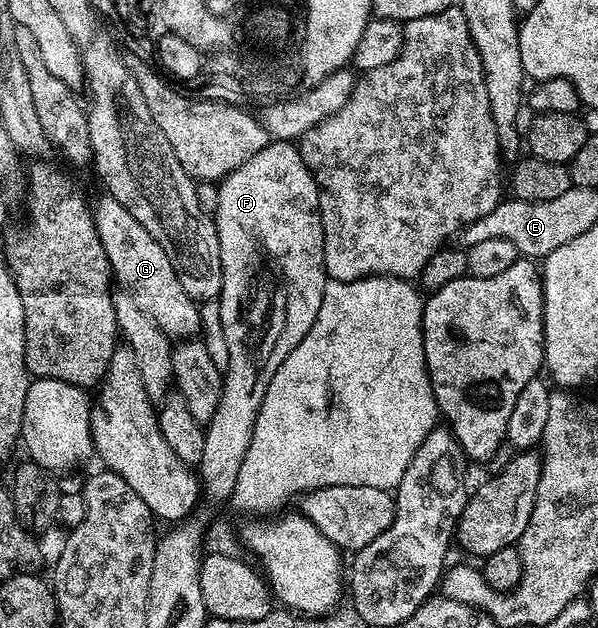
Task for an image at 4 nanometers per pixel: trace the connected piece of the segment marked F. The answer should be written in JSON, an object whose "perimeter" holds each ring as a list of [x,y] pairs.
{"perimeter":[[[279,140],[269,141],[262,152],[254,152],[246,164],[234,168],[218,186],[218,204],[214,211],[214,221],[218,232],[218,244],[220,245],[220,259],[222,260],[222,288],[218,299],[221,308],[222,332],[225,333],[226,346],[229,348],[229,364],[224,374],[224,391],[222,400],[214,412],[214,416],[203,427],[204,443],[202,444],[202,460],[198,467],[198,481],[205,499],[212,502],[224,502],[233,497],[238,484],[238,472],[242,472],[242,460],[246,460],[246,448],[250,448],[250,440],[254,432],[254,424],[258,420],[258,412],[262,408],[262,400],[266,396],[266,388],[270,388],[270,380],[274,380],[274,372],[282,368],[282,360],[294,352],[296,345],[305,338],[318,316],[318,308],[322,308],[322,296],[324,285],[330,281],[324,272],[324,225],[320,219],[320,190],[316,187],[314,176],[308,170],[308,166],[302,160],[300,151],[295,141],[282,142]]]}

